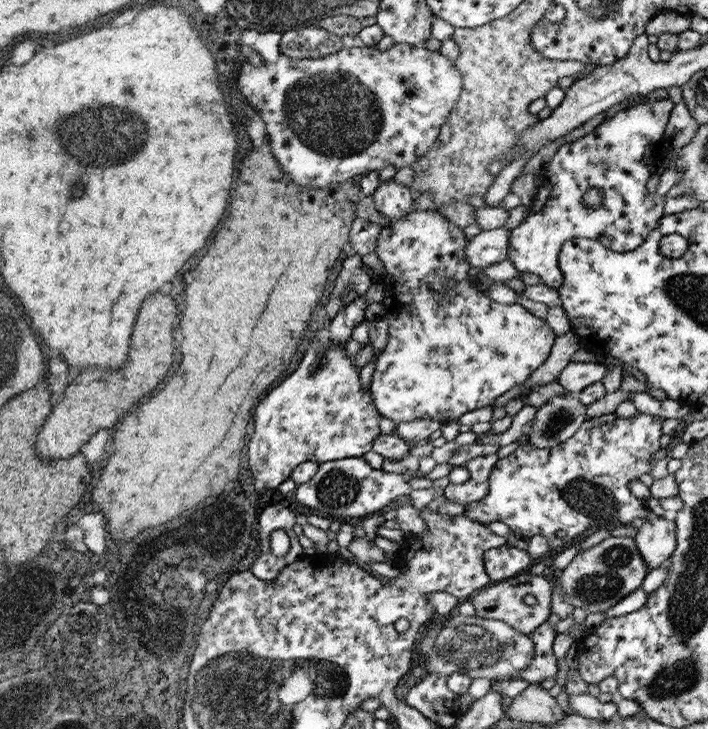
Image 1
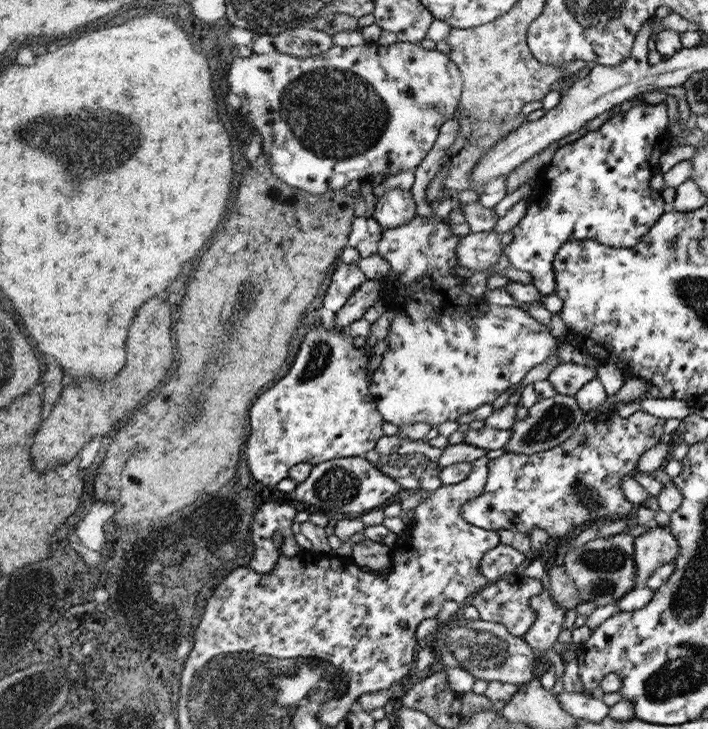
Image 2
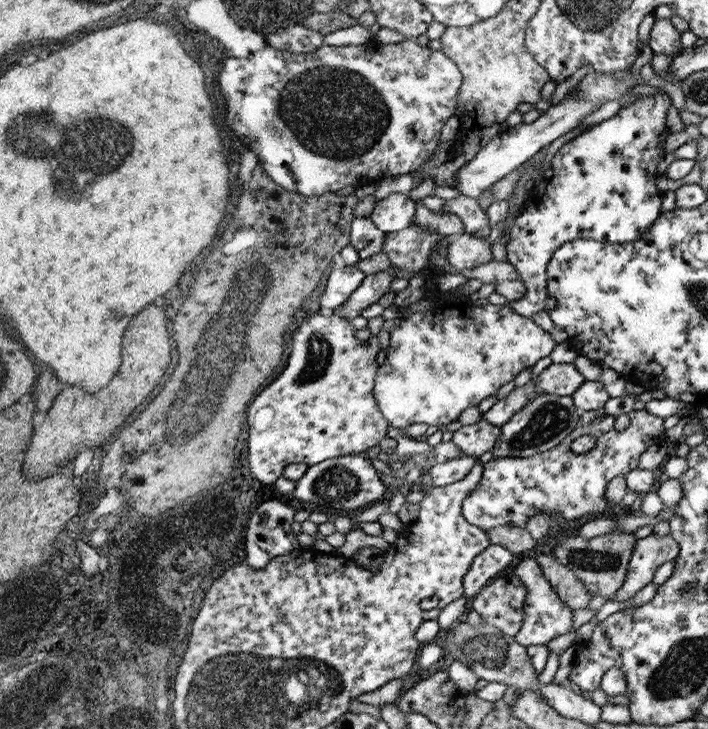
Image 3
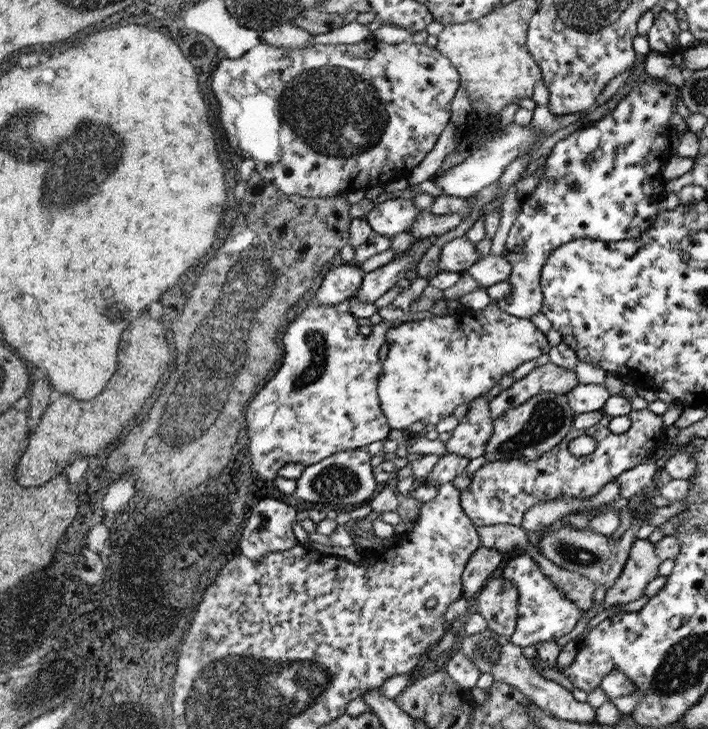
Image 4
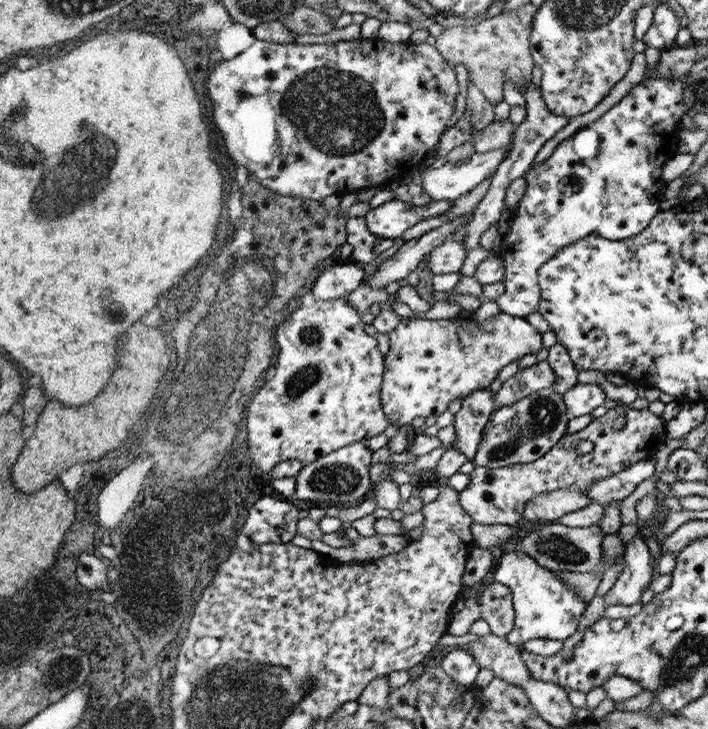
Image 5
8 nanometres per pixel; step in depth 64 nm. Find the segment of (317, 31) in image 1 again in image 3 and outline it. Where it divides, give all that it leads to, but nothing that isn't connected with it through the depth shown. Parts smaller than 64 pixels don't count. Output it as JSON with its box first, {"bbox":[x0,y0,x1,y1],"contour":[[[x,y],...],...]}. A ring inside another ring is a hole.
{"bbox":[265,24,325,54],"contour":[[[302,24],[270,32],[265,37],[270,46],[292,54],[310,54],[325,45],[323,34]]]}

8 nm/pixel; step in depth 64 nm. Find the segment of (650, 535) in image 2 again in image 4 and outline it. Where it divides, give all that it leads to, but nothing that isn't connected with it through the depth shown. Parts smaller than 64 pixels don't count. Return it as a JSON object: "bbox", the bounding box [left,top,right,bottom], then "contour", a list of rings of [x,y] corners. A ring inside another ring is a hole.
{"bbox":[587,535,680,618],"contour":[[[675,535],[663,537],[662,542],[657,544],[652,544],[652,542],[647,539],[637,539],[632,546],[630,556],[628,556],[624,568],[622,568],[620,578],[616,580],[616,584],[614,584],[610,590],[606,591],[602,604],[598,604],[598,606],[593,604],[593,606],[587,610],[587,614],[593,618],[607,607],[638,600],[638,598],[643,596],[646,585],[658,576],[658,566],[660,566],[664,560],[668,560],[668,558],[673,559],[675,556],[678,556],[678,553],[680,553],[680,546]]]}

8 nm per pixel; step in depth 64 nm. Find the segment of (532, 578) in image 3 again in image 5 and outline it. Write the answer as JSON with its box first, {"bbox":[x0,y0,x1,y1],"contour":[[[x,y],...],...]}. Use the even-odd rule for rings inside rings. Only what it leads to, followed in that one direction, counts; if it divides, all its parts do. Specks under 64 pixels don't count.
{"bbox":[489,551,586,646],"contour":[[[515,551],[507,554],[498,552],[489,580],[500,582],[512,591],[515,620],[512,630],[506,635],[510,643],[522,646],[534,638],[565,641],[578,630],[586,604],[580,600],[576,590],[566,586],[550,570],[538,565],[530,555]]]}

